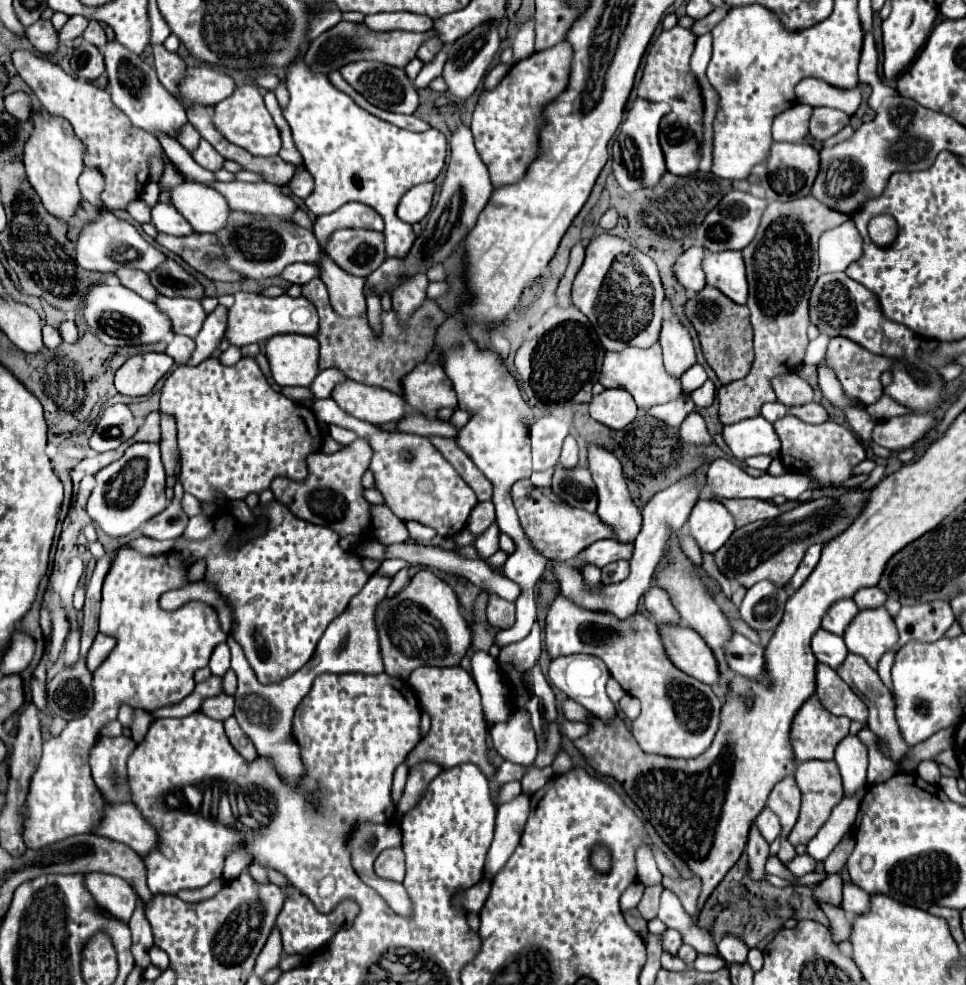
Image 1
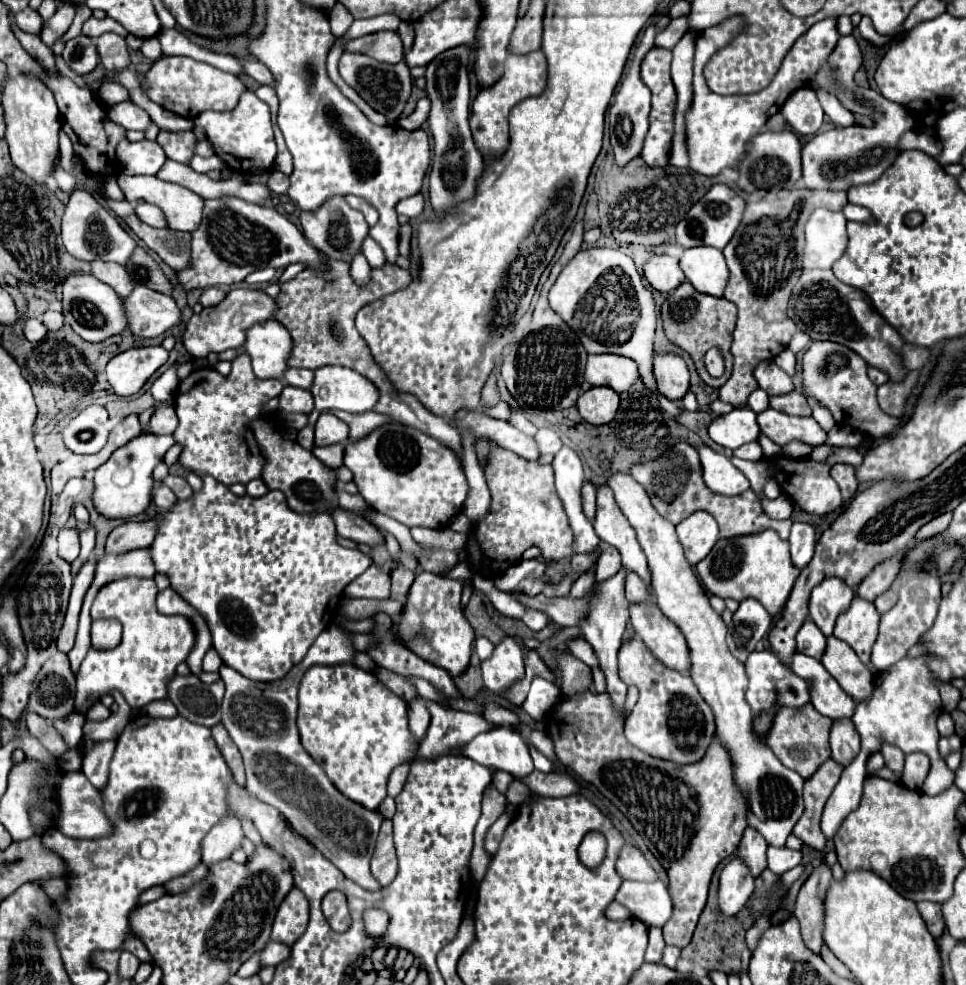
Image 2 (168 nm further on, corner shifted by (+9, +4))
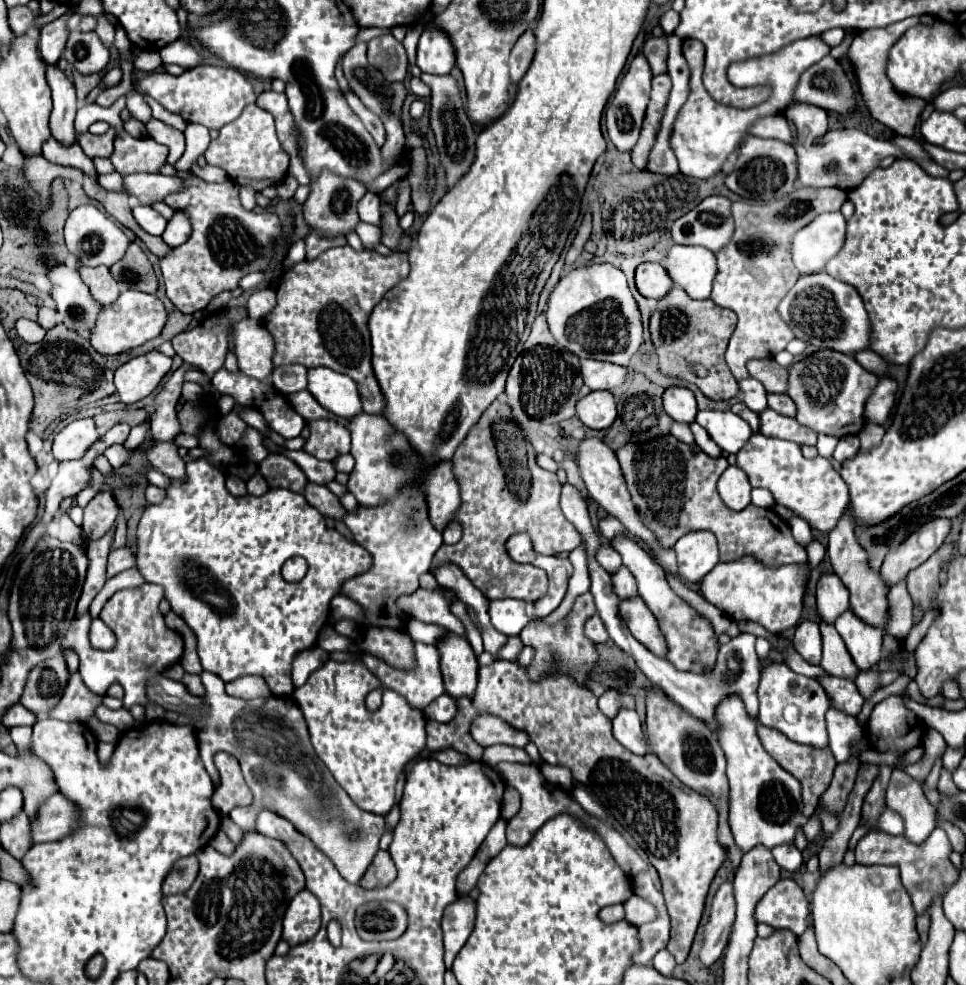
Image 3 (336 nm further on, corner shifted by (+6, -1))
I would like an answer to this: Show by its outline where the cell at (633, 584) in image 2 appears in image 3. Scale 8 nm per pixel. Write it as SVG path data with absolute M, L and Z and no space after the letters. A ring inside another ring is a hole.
M620 567L620 571L616 571L616 575L612 575L612 585L620 599L632 599L638 595L636 579L626 567Z

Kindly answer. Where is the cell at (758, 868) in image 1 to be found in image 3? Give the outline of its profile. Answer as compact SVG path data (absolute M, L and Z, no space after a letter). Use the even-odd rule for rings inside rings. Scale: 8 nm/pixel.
M726 881L720 885L720 889L714 897L710 921L704 929L704 943L702 943L702 951L700 951L700 959L704 965L714 965L722 957L722 953L728 945L728 937L730 937L734 919L736 919L734 891L732 891L732 883Z

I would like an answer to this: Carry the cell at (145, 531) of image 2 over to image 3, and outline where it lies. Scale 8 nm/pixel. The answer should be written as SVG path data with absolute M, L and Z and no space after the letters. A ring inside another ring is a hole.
M120 547L120 549L112 549L108 555L108 577L114 577L120 571L126 571L130 567L136 565L136 555L130 547Z

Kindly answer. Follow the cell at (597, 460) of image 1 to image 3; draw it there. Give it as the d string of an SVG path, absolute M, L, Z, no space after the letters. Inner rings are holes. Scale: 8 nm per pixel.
M616 535L614 539L610 539L610 545L622 555L622 565L628 567L630 573L636 577L640 597L644 599L644 603L650 607L650 611L658 619L658 625L660 625L660 629L668 641L668 661L682 671L690 671L692 661L698 661L700 665L694 667L696 673L702 671L702 665L714 667L718 641L716 641L716 635L712 631L710 621L704 619L702 615L698 615L684 599L680 599L670 589L666 575L664 575L664 569L656 567L656 563L652 563L650 555L642 547L638 547L638 543L632 543L632 539L626 535Z

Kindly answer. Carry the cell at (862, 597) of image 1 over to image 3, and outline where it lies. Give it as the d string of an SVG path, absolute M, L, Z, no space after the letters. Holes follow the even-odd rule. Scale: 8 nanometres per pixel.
M934 519L932 523L926 523L920 527L920 531L914 531L894 553L888 553L882 567L880 567L880 577L888 587L896 585L898 581L908 575L908 571L916 569L920 563L944 543L944 539L950 533L950 519Z

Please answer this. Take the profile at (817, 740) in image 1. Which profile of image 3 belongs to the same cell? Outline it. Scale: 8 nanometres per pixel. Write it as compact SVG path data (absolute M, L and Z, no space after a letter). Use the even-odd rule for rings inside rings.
M758 727L758 737L764 745L764 749L780 763L780 767L784 767L786 771L790 771L796 779L800 779L802 783L802 797L804 797L804 815L810 817L818 805L818 797L826 791L826 787L830 785L834 767L836 767L836 759L832 755L832 751L828 747L806 747L800 745L792 739L788 739L784 733L770 729L770 727Z

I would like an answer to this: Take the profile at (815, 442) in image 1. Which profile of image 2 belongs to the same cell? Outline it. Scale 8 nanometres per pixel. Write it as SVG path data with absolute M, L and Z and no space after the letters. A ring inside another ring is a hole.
M773 408L757 414L757 424L761 432L779 446L785 446L791 440L803 440L807 444L823 444L827 440L827 432L823 432L813 418L789 416Z

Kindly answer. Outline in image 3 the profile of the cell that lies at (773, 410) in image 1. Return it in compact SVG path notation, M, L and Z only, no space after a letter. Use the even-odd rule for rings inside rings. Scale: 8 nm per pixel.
M756 379L740 381L740 391L742 391L744 403L746 403L754 413L762 413L762 411L768 407L768 403L766 403L766 389L762 387L760 381L756 381Z

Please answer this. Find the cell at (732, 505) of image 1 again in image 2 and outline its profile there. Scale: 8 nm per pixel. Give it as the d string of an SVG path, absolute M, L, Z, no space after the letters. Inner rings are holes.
M679 442L677 446L669 448L665 454L661 454L655 460L629 466L629 474L647 490L653 502L653 508L673 524L679 524L681 520L691 516L695 510L705 510L717 520L719 538L759 534L761 530L767 530L767 528L773 528L783 540L789 538L791 520L771 520L763 512L761 500L753 490L747 490L745 494L739 494L739 496L721 496L711 492L703 482L703 470L701 470L697 450L685 442Z

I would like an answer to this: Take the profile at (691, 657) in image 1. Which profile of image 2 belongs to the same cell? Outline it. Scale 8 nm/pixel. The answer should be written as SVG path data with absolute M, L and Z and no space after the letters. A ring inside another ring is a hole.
M645 600L641 604L629 604L629 620L635 634L645 642L657 660L671 670L689 672L687 642L681 630L677 630L677 626L673 626L673 622L661 614L655 602Z

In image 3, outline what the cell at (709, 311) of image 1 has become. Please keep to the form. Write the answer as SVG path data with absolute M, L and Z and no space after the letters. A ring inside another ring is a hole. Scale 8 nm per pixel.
M674 287L664 299L660 299L658 309L650 317L650 335L660 357L660 371L684 381L696 383L698 389L708 399L732 399L738 395L738 381L732 377L724 353L728 339L736 327L736 313L718 307L714 301L696 301L680 287ZM704 365L708 369L706 377L694 375L692 367Z

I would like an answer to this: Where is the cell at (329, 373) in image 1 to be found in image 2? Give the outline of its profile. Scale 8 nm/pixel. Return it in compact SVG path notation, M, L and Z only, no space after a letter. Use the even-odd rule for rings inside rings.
M287 368L283 374L283 380L287 386L297 386L297 388L311 388L313 384L313 372L311 370L299 370L299 368Z

